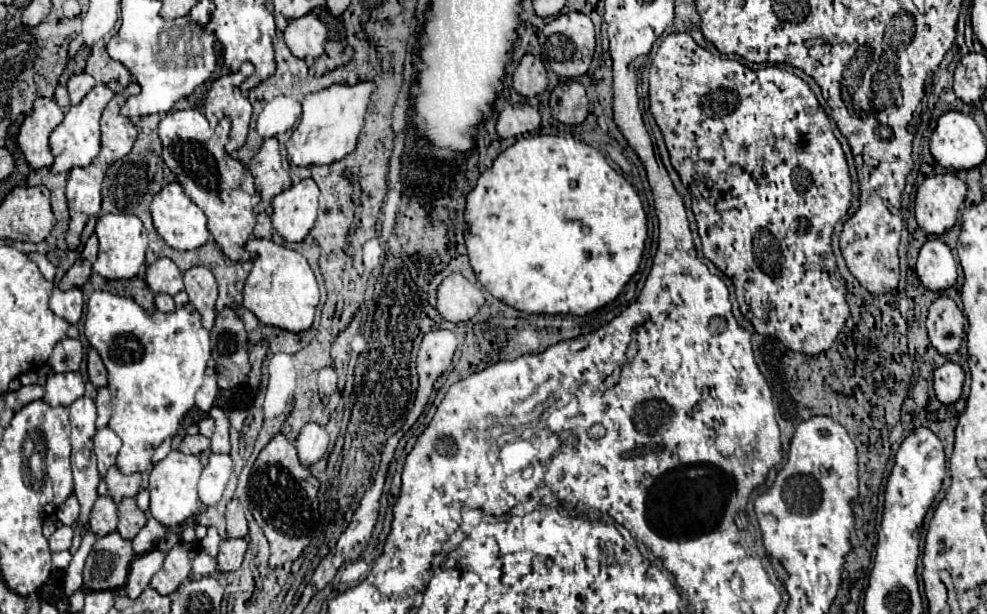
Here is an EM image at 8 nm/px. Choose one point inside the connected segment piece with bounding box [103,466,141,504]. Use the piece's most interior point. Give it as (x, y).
(119, 485)

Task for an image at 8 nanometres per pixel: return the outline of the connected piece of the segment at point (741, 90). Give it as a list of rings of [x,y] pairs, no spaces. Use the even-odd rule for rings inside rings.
[[[671,34],[661,42],[661,46],[651,62],[651,68],[649,68],[649,101],[649,110],[653,114],[657,126],[661,128],[665,144],[669,148],[671,164],[679,172],[681,182],[691,192],[691,210],[697,220],[699,238],[703,244],[703,256],[707,260],[711,260],[725,276],[729,276],[733,280],[741,314],[753,324],[755,332],[779,338],[793,352],[803,352],[803,354],[815,356],[819,352],[829,350],[833,346],[835,338],[839,336],[841,328],[845,326],[845,320],[849,318],[849,306],[845,300],[845,294],[847,294],[845,280],[837,270],[837,262],[835,262],[835,256],[831,250],[831,234],[833,234],[835,224],[847,214],[847,210],[851,206],[851,176],[849,176],[849,166],[847,166],[843,148],[841,148],[839,140],[833,136],[831,124],[829,124],[825,112],[821,110],[815,94],[809,90],[807,82],[801,80],[799,76],[795,76],[793,72],[789,72],[785,68],[777,68],[777,66],[751,70],[751,68],[739,64],[737,60],[713,56],[705,48],[697,46],[695,40],[691,38],[691,34]],[[759,232],[761,232],[761,238],[753,242],[753,238]]]

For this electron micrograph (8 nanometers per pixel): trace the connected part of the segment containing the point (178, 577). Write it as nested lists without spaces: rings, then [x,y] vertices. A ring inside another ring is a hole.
[[[177,542],[165,558],[163,568],[151,578],[151,586],[159,594],[171,594],[183,580],[191,576],[191,562],[199,554],[197,542]]]

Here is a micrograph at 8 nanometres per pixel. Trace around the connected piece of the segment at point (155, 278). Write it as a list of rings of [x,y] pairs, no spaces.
[[[157,258],[153,264],[149,264],[145,280],[155,294],[165,292],[175,296],[179,290],[183,290],[183,272],[169,258]]]

